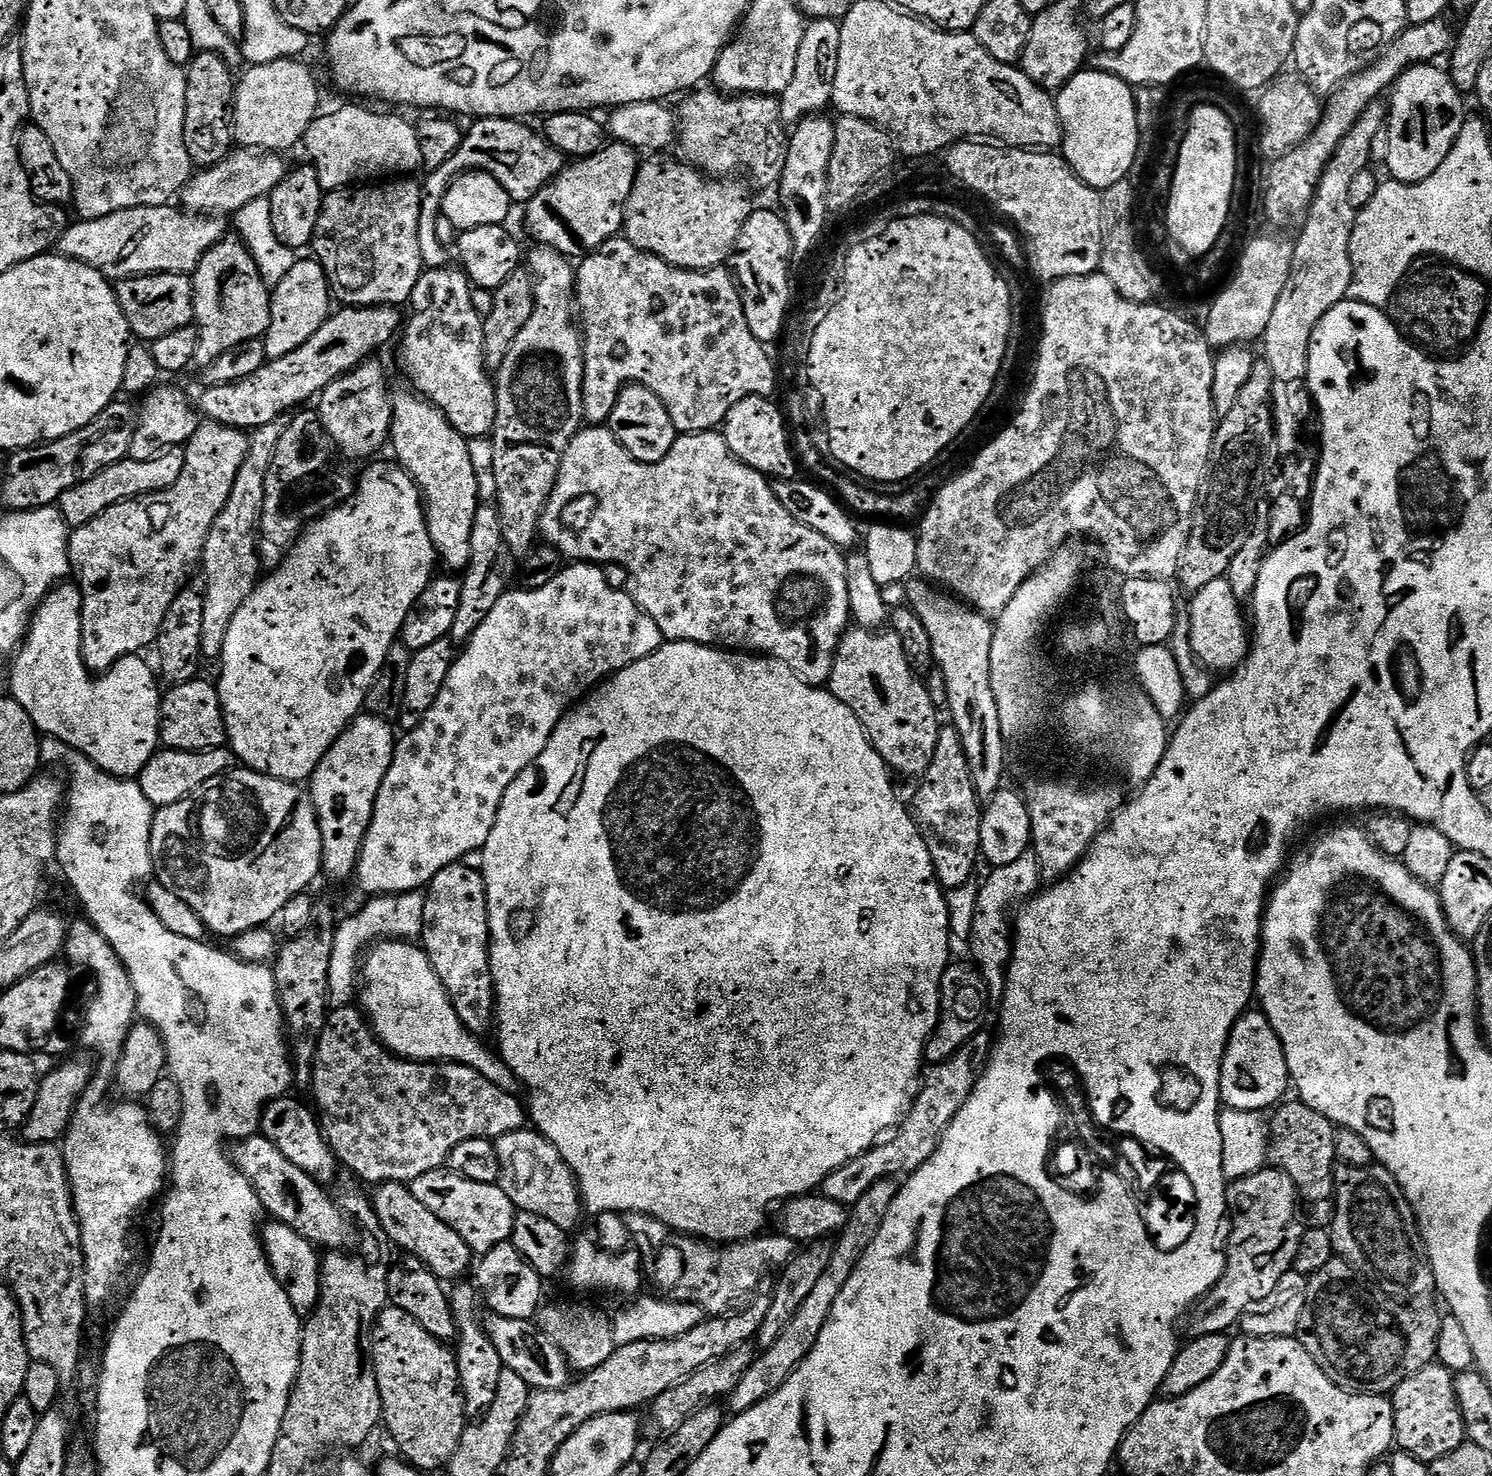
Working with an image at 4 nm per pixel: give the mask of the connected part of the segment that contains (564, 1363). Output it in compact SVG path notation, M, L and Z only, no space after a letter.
M489 1315L483 1325L488 1331L490 1342L494 1342L494 1350L498 1350L504 1367L521 1375L528 1387L534 1390L562 1389L571 1383L570 1363L562 1350L543 1332L539 1323Z

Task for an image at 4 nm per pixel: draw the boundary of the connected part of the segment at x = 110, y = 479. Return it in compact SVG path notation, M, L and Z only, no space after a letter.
M169 448L161 456L153 460L120 460L114 466L102 470L94 478L76 484L70 490L63 492L58 501L58 507L69 526L79 526L98 518L110 506L119 504L133 496L144 496L147 492L164 492L182 478L182 466L186 466L184 448Z

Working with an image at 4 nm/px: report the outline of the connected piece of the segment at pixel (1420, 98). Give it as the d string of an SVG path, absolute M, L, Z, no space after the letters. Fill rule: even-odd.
M1429 62L1405 68L1391 89L1392 108L1390 104L1386 112L1386 127L1390 138L1390 154L1386 161L1386 168L1392 171L1393 181L1402 184L1420 184L1426 178L1430 178L1430 174L1434 174L1434 170L1438 170L1438 166L1446 162L1450 150L1461 139L1460 131L1464 128L1465 97L1456 89L1447 71L1443 67L1436 67L1440 66Z

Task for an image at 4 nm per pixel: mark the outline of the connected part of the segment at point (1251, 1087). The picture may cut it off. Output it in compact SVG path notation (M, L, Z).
M1249 1010L1238 1018L1238 1022L1230 1030L1228 1045L1220 1067L1220 1099L1229 1108L1246 1110L1247 1112L1264 1112L1279 1105L1285 1099L1284 1091L1289 1091L1290 1077L1286 1066L1286 1054L1278 1034L1274 1034L1274 1026L1259 1010Z

